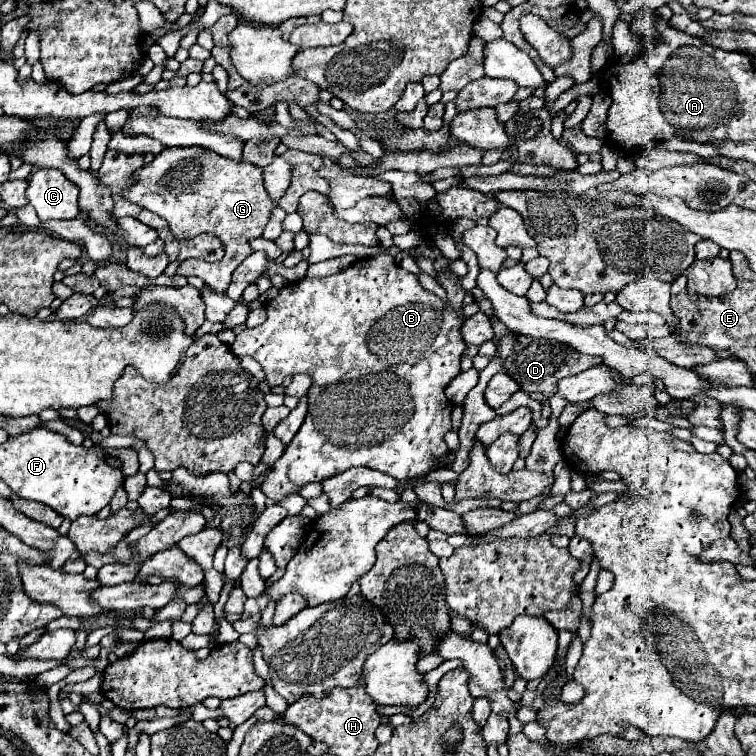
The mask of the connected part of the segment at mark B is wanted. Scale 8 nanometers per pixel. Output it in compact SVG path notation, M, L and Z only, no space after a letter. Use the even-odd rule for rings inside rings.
M378 255L358 259L356 265L330 277L302 279L286 285L270 303L266 303L266 321L236 335L230 349L238 357L254 357L262 365L270 387L276 387L278 381L298 373L308 373L312 377L312 385L306 393L306 421L270 469L268 479L260 485L268 499L276 503L288 493L296 493L308 481L322 481L350 467L378 469L396 479L422 477L448 453L444 435L452 429L452 403L446 399L444 389L462 371L460 357L466 343L460 335L460 325L464 321L460 313L464 289L460 279L446 271L446 265L448 259L444 257L434 261L434 267L440 273L438 283L446 289L450 307L422 289L418 277L394 263L394 257Z

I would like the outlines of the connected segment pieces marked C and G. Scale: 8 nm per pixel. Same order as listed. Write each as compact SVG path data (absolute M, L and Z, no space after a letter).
M36 169L28 179L26 197L44 219L74 219L78 217L78 189L58 169Z
M166 147L162 153L158 153L154 157L152 163L136 169L136 173L132 173L132 183L124 189L124 199L160 215L168 227L170 233L178 239L192 239L200 233L212 233L214 237L220 237L222 245L224 245L224 257L220 261L210 263L201 259L188 259L181 263L176 274L184 277L200 277L206 285L210 285L216 291L226 291L232 271L252 253L248 239L252 237L260 237L264 227L270 221L270 213L274 207L284 207L286 213L294 213L298 207L298 199L302 193L306 191L318 191L324 197L328 197L328 183L324 179L318 177L318 173L310 167L310 165L298 165L292 167L292 187L288 189L288 193L284 193L284 197L280 197L280 201L272 201L272 197L268 197L268 191L264 187L264 169L250 165L250 163L236 163L230 161L226 157L220 157L214 151L208 151L204 147Z

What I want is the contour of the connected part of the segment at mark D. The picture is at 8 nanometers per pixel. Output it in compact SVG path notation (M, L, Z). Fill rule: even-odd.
M522 337L520 343L514 347L514 353L510 353L506 357L504 369L520 385L522 391L526 391L526 393L538 391L546 399L550 399L556 393L556 385L560 379L578 375L580 371L586 371L600 363L602 363L602 357L576 353L574 349L568 349L568 345L560 345L560 341L544 341L544 339L536 341L536 337Z

